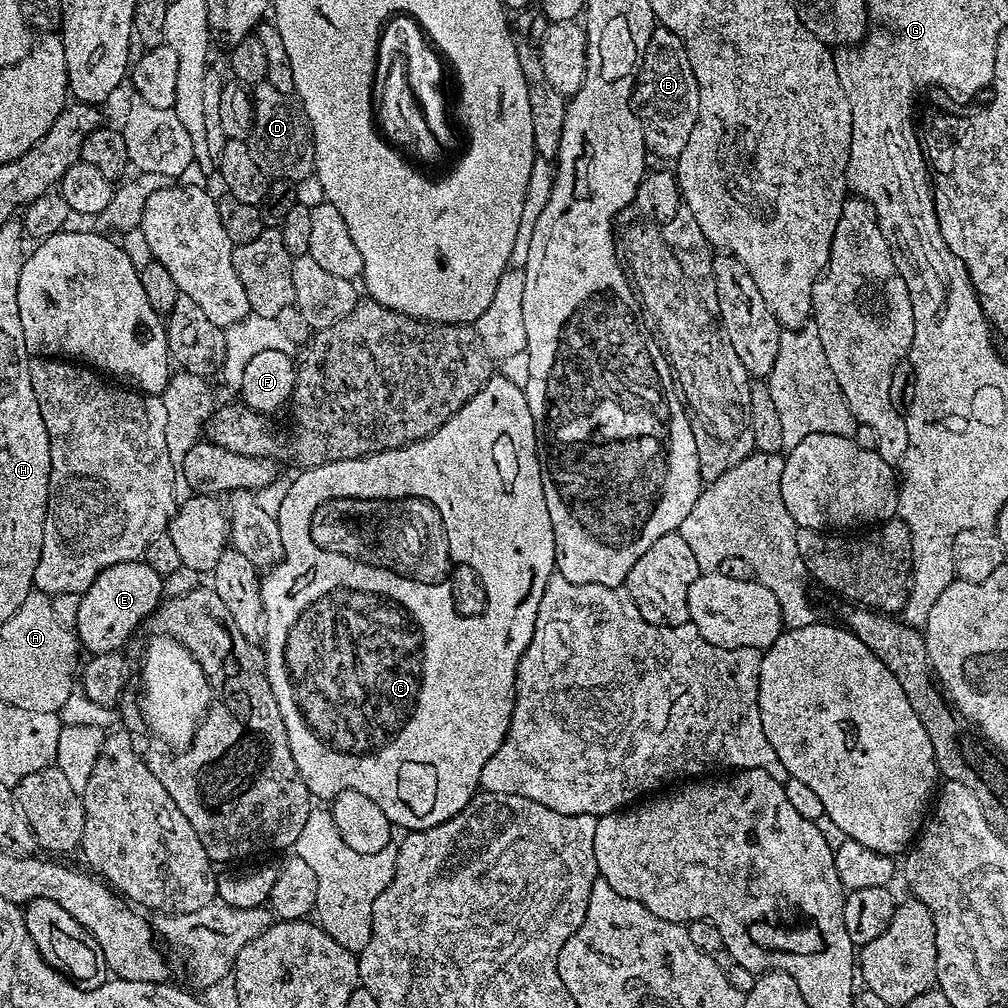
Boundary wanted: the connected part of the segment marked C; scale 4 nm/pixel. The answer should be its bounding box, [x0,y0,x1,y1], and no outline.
[260,374,556,830]

